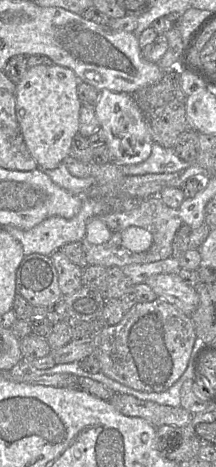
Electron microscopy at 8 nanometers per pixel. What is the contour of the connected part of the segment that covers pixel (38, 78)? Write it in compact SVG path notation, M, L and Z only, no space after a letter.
M57 64L28 68L16 84L16 116L26 147L38 168L57 168L70 155L74 136L79 132L81 102L76 74Z

